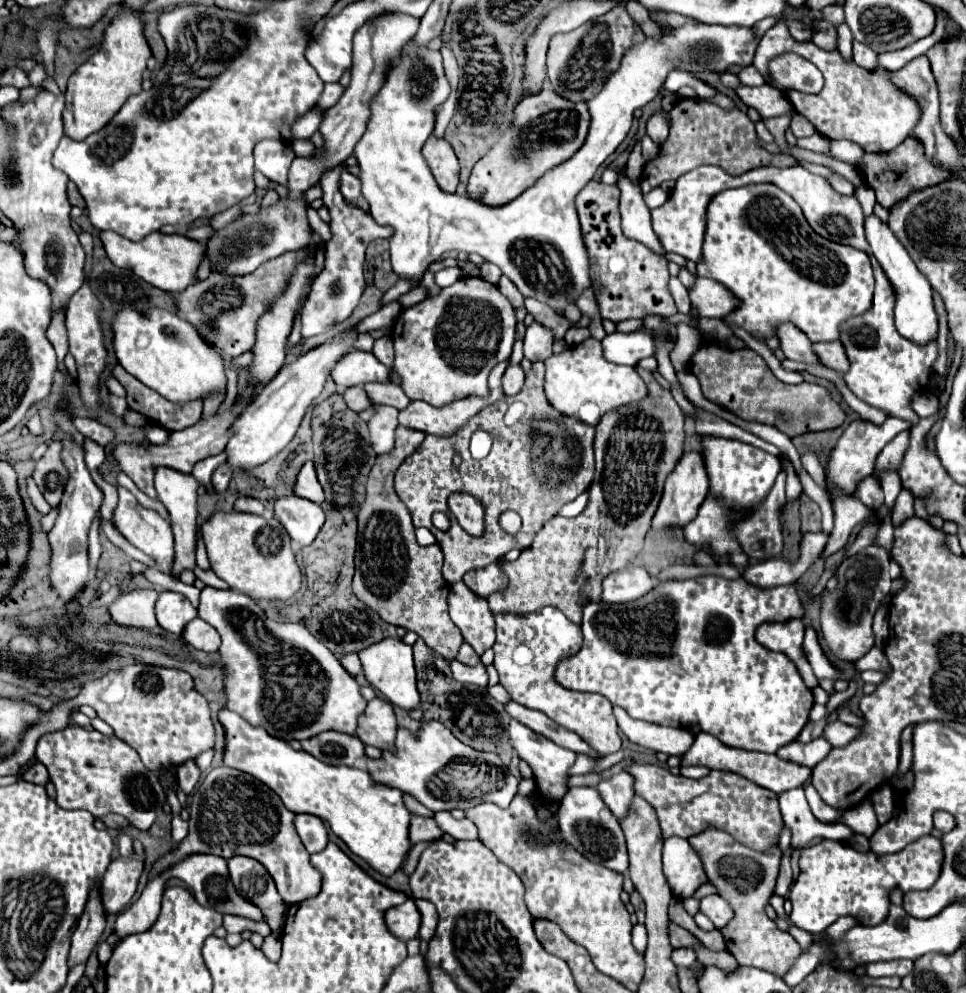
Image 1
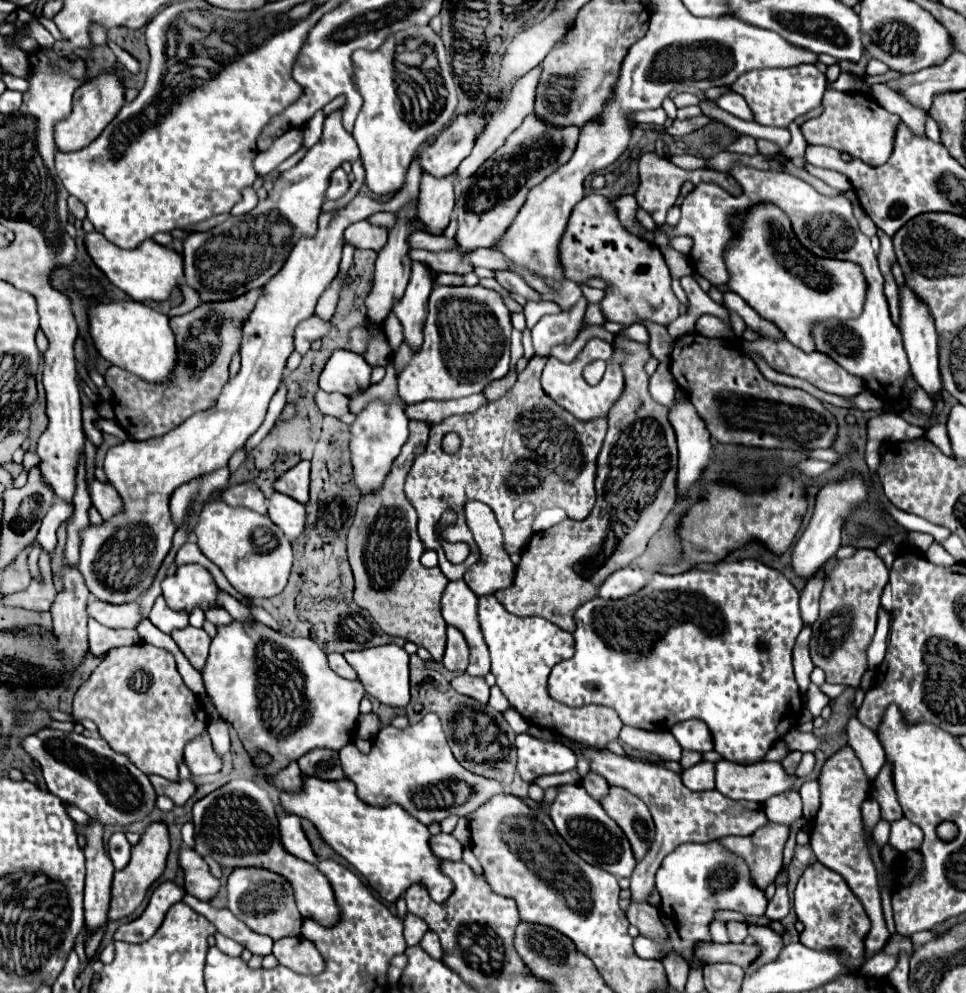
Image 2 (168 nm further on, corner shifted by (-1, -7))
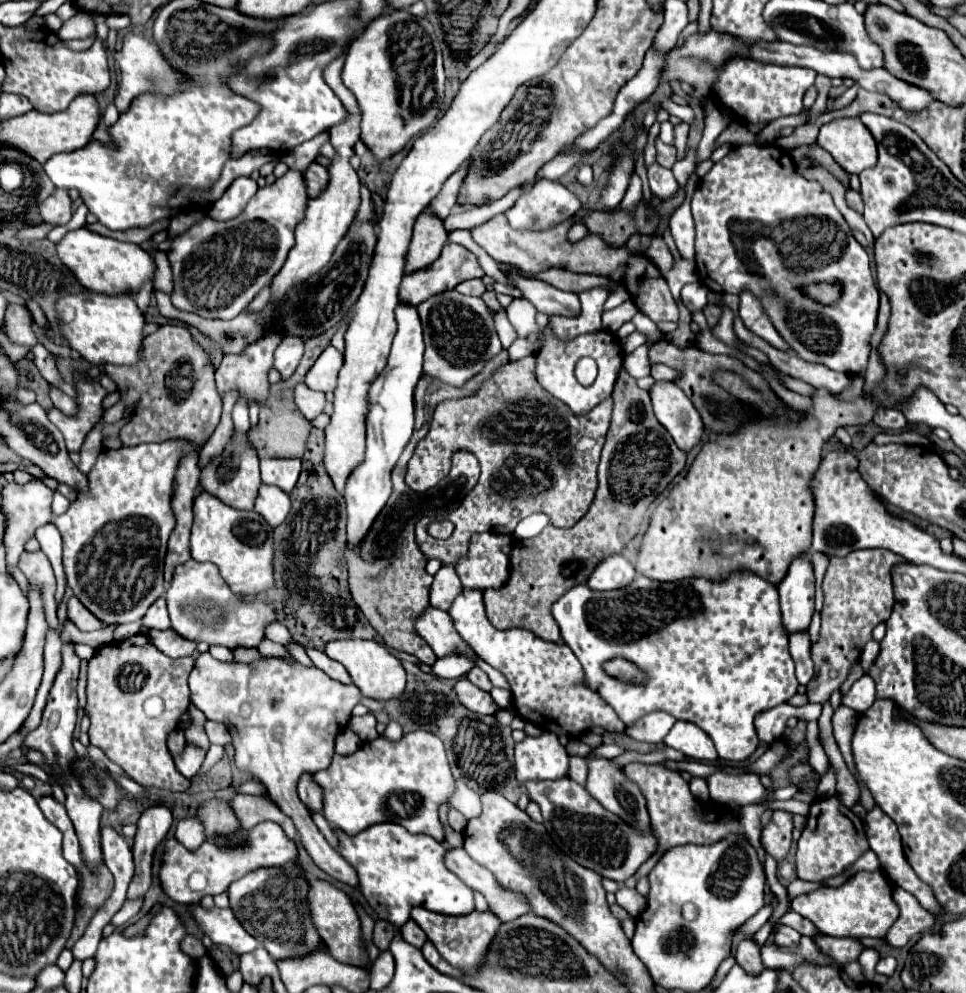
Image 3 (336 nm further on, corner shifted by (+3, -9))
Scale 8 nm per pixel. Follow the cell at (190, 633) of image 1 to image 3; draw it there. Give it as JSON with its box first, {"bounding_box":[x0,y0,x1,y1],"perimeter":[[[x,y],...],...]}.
{"bounding_box":[147,630,197,658],"perimeter":[[[147,630],[147,636],[151,644],[167,654],[169,658],[183,658],[183,656],[195,656],[197,646],[193,642],[185,642],[175,630]]]}

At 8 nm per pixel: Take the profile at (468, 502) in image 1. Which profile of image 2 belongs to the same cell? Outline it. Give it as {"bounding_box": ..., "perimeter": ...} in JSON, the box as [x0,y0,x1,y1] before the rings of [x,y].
{"bounding_box":[463,500,515,596],"perimeter":[[[469,500],[465,502],[463,506],[463,514],[465,514],[465,520],[467,520],[467,526],[481,550],[481,562],[475,564],[473,568],[469,568],[465,572],[465,584],[477,594],[477,596],[489,596],[489,594],[495,594],[497,590],[503,590],[503,588],[509,588],[513,584],[513,576],[515,576],[515,566],[513,562],[509,560],[509,554],[503,550],[503,536],[501,536],[501,528],[495,520],[495,514],[493,510],[479,502],[479,500]]]}

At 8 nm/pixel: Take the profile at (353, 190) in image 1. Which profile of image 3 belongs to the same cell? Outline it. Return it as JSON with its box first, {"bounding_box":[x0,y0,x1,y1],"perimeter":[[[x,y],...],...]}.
{"bounding_box":[303,162,329,198],"perimeter":[[[317,162],[309,164],[309,168],[303,172],[303,178],[305,178],[309,198],[317,198],[317,194],[321,194],[321,190],[325,188],[325,182],[329,180],[325,166],[321,166]]]}

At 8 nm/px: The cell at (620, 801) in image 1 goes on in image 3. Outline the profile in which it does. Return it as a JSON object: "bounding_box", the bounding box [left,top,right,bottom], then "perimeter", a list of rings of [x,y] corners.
{"bounding_box":[569,756,587,784],"perimeter":[[[569,756],[569,778],[585,784],[587,778],[587,762],[581,756]]]}

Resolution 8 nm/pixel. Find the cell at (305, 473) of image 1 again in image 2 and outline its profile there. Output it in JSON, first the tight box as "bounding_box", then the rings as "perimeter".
{"bounding_box":[275,460,311,504],"perimeter":[[[303,460],[301,464],[297,464],[297,468],[291,468],[289,472],[285,472],[285,476],[281,476],[281,480],[275,482],[275,490],[295,498],[301,504],[309,502],[309,472],[311,472],[311,462]]]}

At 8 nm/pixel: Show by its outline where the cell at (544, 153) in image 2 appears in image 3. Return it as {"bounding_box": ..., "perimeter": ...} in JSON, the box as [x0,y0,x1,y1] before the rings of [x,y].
{"bounding_box":[399,244,485,306],"perimeter":[[[447,244],[441,252],[441,256],[425,270],[417,270],[413,274],[407,274],[403,276],[403,282],[399,286],[399,302],[405,302],[405,304],[411,304],[411,306],[417,306],[421,302],[425,302],[427,298],[435,296],[435,294],[441,294],[445,290],[453,290],[457,284],[465,282],[465,280],[471,280],[471,278],[483,278],[485,272],[481,270],[477,258],[465,250],[463,246],[459,244]]]}

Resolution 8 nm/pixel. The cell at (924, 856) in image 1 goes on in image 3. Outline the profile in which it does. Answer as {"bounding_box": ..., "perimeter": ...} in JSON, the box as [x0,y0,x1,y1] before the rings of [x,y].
{"bounding_box":[815,934,863,966],"perimeter":[[[819,934],[815,942],[817,946],[821,946],[821,950],[825,950],[825,954],[829,954],[835,960],[837,966],[845,966],[847,962],[857,960],[863,950],[863,946],[855,938],[833,938]]]}

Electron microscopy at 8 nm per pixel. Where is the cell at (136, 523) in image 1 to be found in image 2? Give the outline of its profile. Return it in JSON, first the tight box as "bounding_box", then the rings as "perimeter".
{"bounding_box":[91,480,125,520],"perimeter":[[[99,480],[91,482],[91,500],[93,506],[99,510],[103,520],[111,520],[113,516],[121,514],[125,510],[125,504],[119,496],[119,492],[111,484],[101,484]]]}

